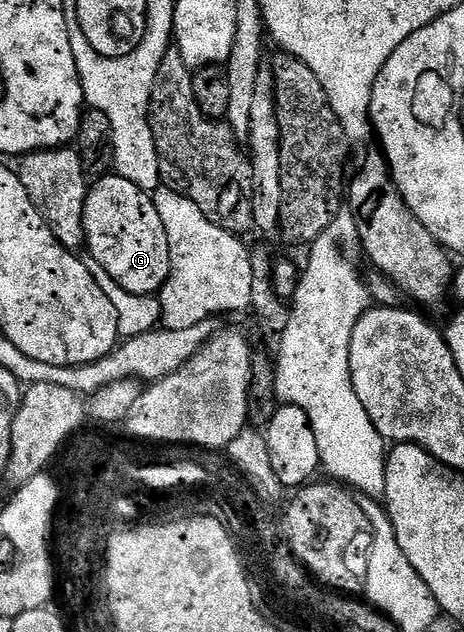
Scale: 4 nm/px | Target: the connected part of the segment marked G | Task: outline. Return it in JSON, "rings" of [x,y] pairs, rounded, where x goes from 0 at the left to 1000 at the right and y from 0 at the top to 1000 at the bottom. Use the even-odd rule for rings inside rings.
{"rings":[[[246,274],[220,275],[211,283],[203,296],[198,291],[190,297],[179,324],[188,403],[205,408],[274,464],[336,468],[371,422],[360,362],[351,362],[330,309]]]}

